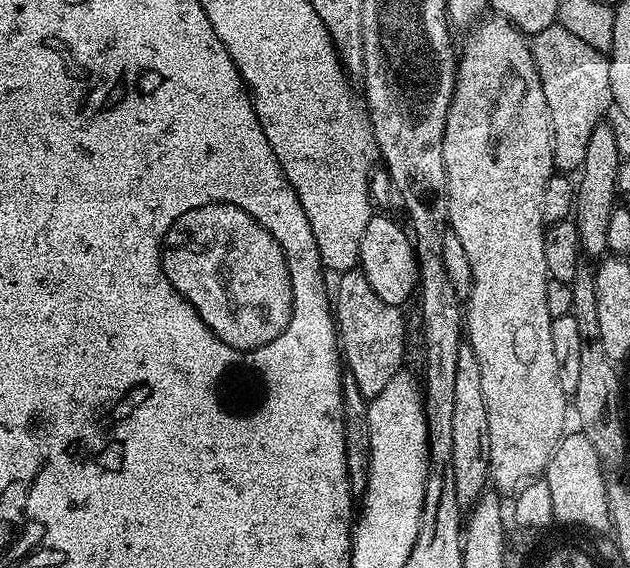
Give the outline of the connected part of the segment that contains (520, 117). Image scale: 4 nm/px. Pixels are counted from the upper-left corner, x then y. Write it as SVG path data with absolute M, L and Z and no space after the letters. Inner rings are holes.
M493 18L484 23L479 22L465 36L464 43L474 41L472 53L478 57L465 57L465 55L459 54L456 63L456 86L450 99L442 139L442 159L446 167L446 183L448 184L448 225L451 232L458 235L462 248L466 250L466 259L470 259L470 271L472 272L472 286L466 298L466 341L472 346L474 355L478 355L478 368L482 370L482 395L486 399L486 419L490 419L490 467L488 468L490 481L497 490L512 489L511 491L516 491L525 483L539 478L543 474L544 468L548 466L550 455L554 455L554 447L558 447L560 438L566 432L564 420L570 417L570 397L569 394L562 391L562 383L558 383L558 371L552 369L553 317L546 307L546 287L550 278L544 250L546 222L542 215L542 191L546 191L546 183L554 176L550 110L547 107L539 72L535 67L535 59L531 55L527 38L516 26L510 24L507 18Z

